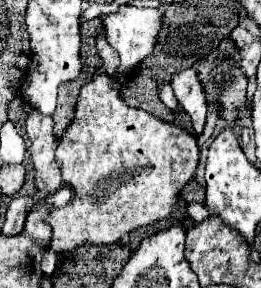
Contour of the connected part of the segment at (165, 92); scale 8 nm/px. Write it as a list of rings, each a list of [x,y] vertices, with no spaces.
[[[170,85],[160,87],[160,99],[162,99],[172,111],[178,111],[178,109],[180,109],[180,103],[176,101],[176,97],[174,97],[174,93],[172,93],[172,89],[170,89]]]

